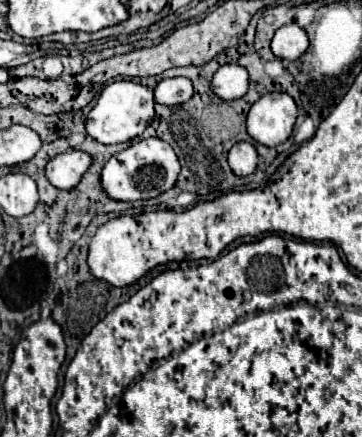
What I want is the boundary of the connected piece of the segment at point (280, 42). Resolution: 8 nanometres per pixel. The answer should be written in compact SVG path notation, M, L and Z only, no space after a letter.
M286 24L276 30L272 38L272 52L278 58L296 60L300 58L308 48L308 36L298 24Z

